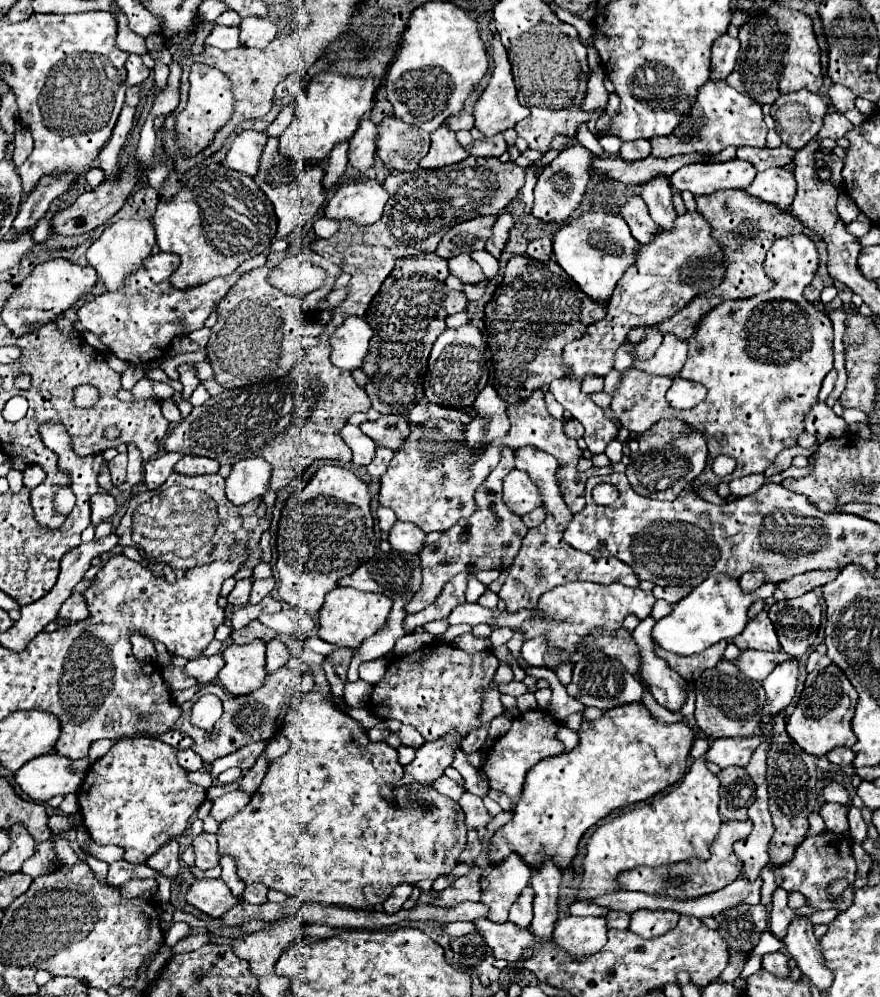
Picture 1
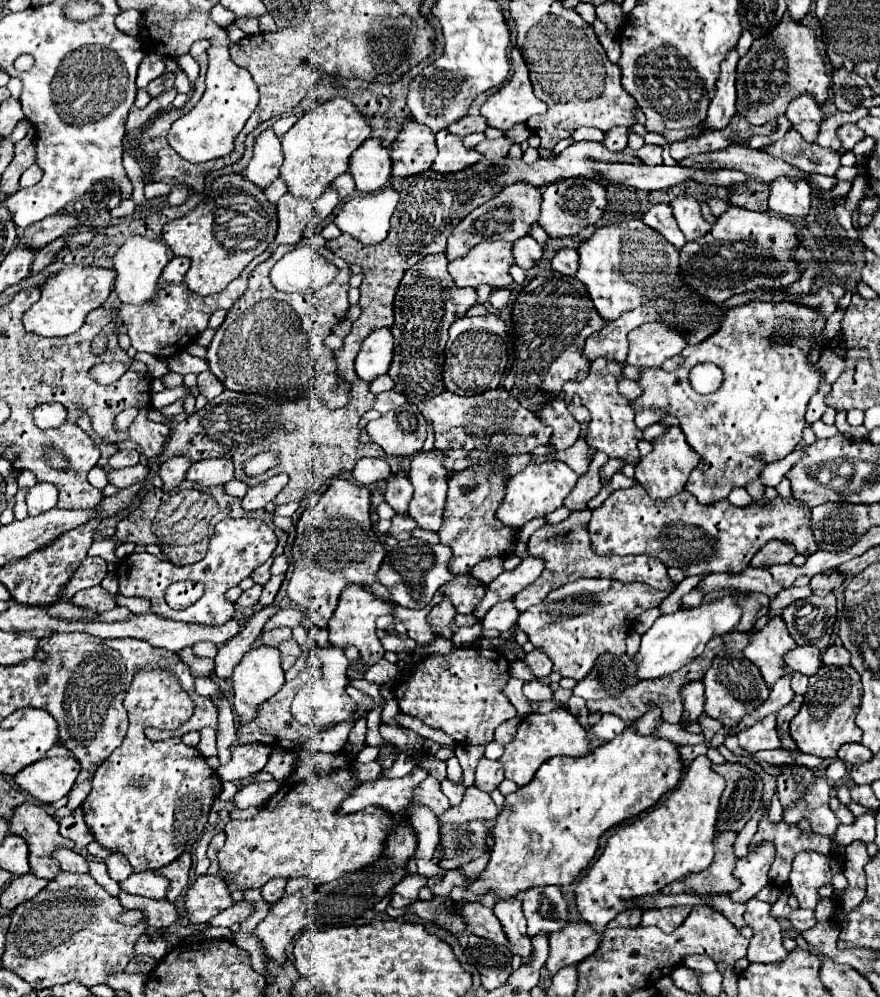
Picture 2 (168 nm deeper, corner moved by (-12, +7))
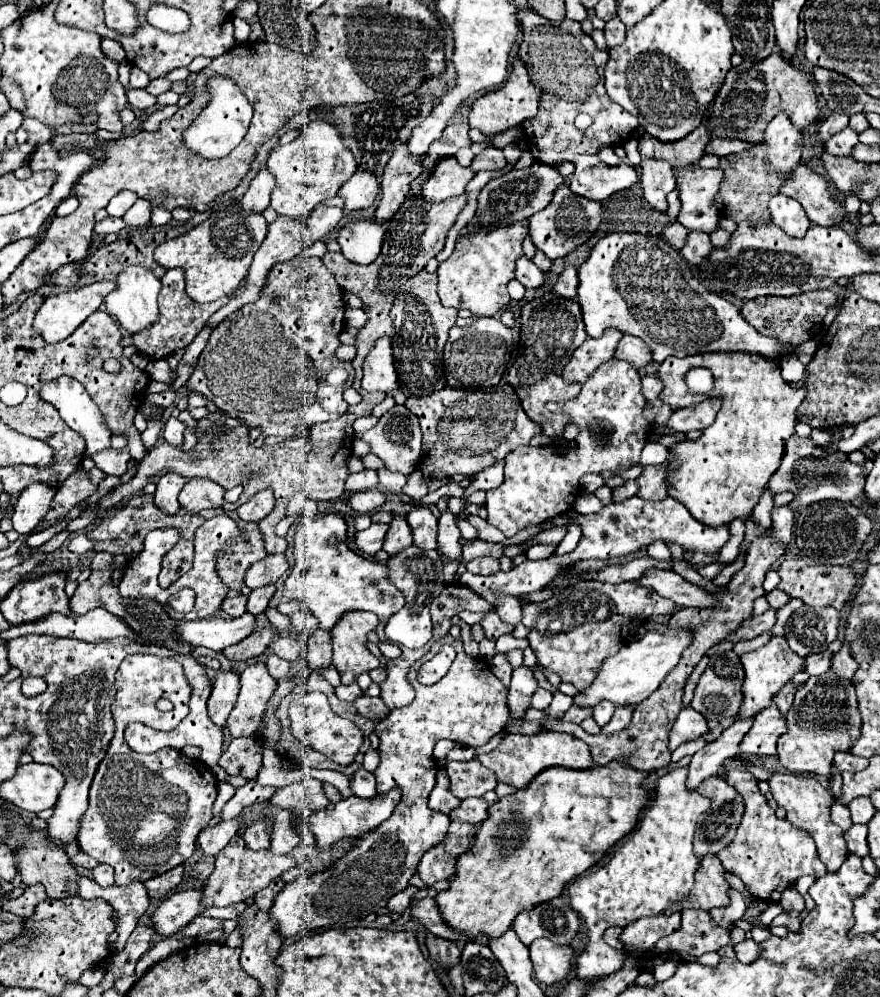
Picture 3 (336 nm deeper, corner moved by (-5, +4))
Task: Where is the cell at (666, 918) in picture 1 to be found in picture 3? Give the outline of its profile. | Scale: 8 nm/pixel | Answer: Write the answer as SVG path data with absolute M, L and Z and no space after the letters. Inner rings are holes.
M661 913L657 917L645 917L627 925L619 935L619 941L625 947L633 947L637 951L651 951L661 937L677 931L679 923L681 923L681 913L673 913L673 915Z

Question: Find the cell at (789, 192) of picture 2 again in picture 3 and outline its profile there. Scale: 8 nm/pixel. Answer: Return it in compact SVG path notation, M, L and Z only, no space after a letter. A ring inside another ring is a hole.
M781 193L769 201L769 211L771 211L773 223L791 237L803 237L811 227L811 221L807 219L805 209L795 199L785 197Z

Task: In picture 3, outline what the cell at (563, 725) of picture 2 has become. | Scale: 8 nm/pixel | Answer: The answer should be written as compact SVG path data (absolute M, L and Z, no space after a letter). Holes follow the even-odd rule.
M543 731L539 735L533 735L533 737L505 735L497 749L493 749L491 753L479 755L477 759L485 767L495 771L497 781L509 783L517 789L527 787L541 771L545 771L549 767L567 767L567 769L579 769L579 771L593 767L589 745L585 745L581 739L577 739L573 735L559 733L559 731Z

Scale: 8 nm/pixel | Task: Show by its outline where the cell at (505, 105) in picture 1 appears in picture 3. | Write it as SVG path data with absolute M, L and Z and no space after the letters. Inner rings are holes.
M517 59L513 63L513 73L511 77L499 87L495 89L493 93L485 93L481 95L471 111L469 111L469 125L471 127L477 127L483 135L497 135L497 133L503 133L511 127L517 127L521 125L523 121L527 121L529 117L535 117L537 111L539 111L539 101L541 101L541 91L531 83L529 79L529 73L525 69L525 63L521 59Z

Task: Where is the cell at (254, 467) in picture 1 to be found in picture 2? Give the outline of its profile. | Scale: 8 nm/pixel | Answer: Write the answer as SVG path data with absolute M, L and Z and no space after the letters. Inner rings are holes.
M276 474L276 476L270 476L268 480L248 488L246 496L242 498L242 508L244 510L264 508L268 502L272 502L276 498L276 494L284 488L286 482L288 482L288 474Z

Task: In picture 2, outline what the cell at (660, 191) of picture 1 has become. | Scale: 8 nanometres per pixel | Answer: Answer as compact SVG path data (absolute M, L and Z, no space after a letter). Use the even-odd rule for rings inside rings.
M676 194L676 198L670 202L674 210L674 218L684 232L686 240L696 240L700 234L706 234L710 230L710 224L702 218L698 202L688 194Z

